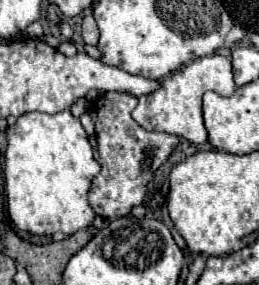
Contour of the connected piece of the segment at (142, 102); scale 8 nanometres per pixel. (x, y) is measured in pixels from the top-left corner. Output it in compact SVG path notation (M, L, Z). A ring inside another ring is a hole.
M208 55L198 57L190 63L186 63L180 71L170 73L168 77L160 79L160 87L152 93L146 93L138 97L138 105L132 111L134 121L148 129L148 131L164 131L178 137L188 139L190 143L204 143L208 139L204 121L202 121L202 95L206 91L216 91L220 95L232 95L236 89L234 77L232 77L232 65L230 59L224 55Z

